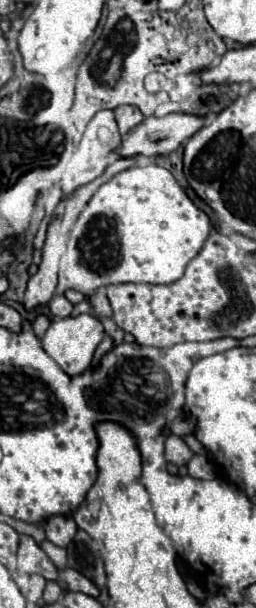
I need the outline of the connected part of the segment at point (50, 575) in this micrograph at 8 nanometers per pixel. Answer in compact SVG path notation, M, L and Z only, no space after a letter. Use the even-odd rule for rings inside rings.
M22 535L20 547L18 547L18 569L24 573L38 573L44 579L58 581L58 569L48 559L48 555L38 547L38 543L32 537Z

